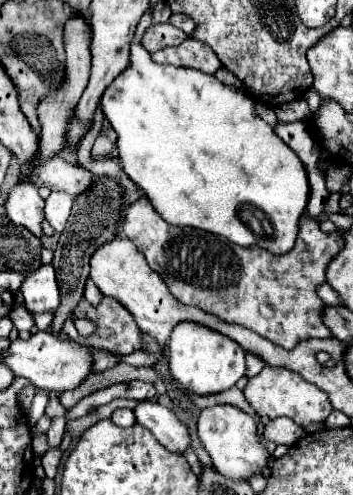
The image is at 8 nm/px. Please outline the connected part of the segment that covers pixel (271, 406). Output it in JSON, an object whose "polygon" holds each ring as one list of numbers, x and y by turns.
{"polygon":[[264,367,256,377,248,379,248,385,244,389,246,401,252,405,252,409,264,419,276,419,276,417,290,417,298,425,310,425,310,423,324,423,326,417,332,413,332,405,328,401,328,395,314,387,312,383,304,381,298,373,282,369,282,367]]}

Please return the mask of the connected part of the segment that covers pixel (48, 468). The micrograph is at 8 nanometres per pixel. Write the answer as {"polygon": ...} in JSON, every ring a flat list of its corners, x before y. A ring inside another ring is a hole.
{"polygon":[[52,448,41,459,46,477,54,479,61,460,61,456,62,451,59,448]]}

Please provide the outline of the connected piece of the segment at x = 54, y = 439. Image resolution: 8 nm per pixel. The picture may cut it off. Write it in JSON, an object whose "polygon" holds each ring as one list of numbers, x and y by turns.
{"polygon":[[66,417,52,419,52,425,48,429,48,441,50,441,50,445,58,447,60,441,62,441,62,437,64,437,64,433,66,433]]}

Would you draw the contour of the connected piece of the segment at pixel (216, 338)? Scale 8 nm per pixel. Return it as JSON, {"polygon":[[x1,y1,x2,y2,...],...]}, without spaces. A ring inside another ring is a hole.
{"polygon":[[180,323,168,339,168,361,172,379,196,395,214,395,228,391,244,375,244,351,232,339,196,323]]}

